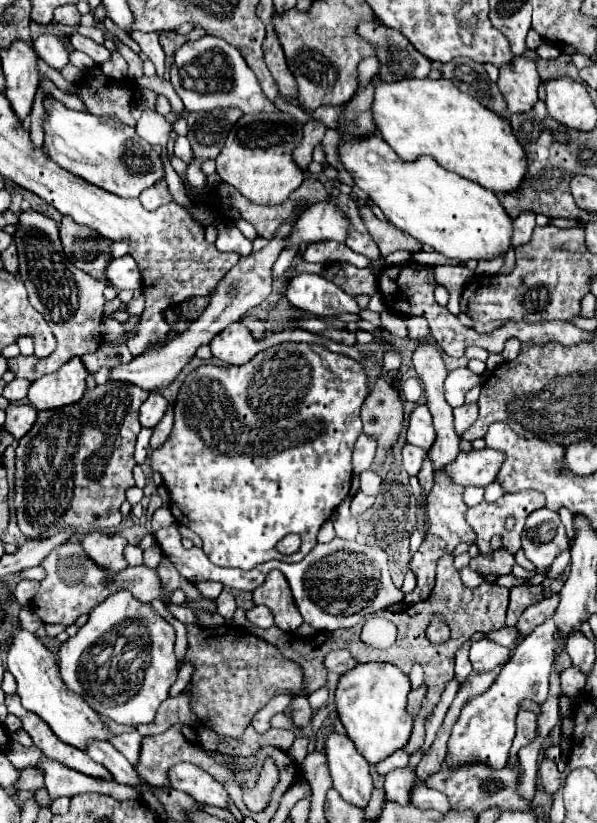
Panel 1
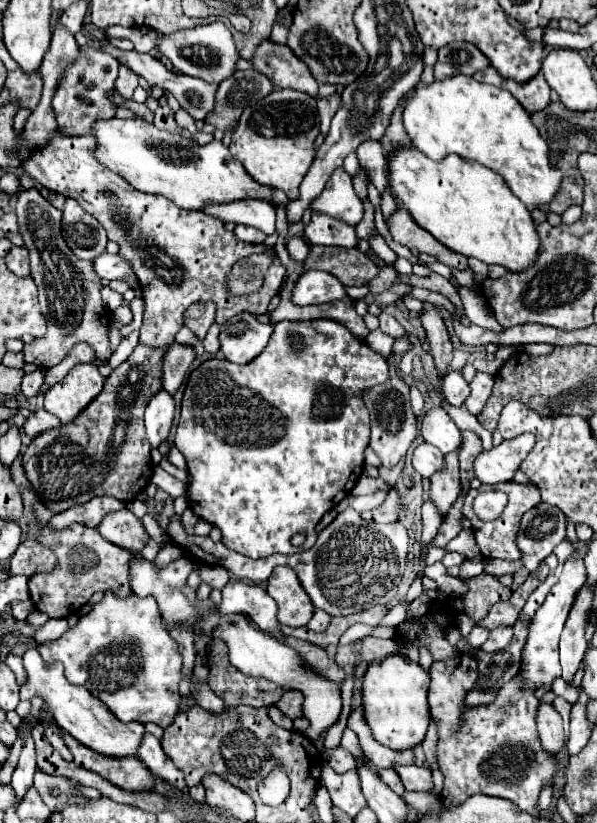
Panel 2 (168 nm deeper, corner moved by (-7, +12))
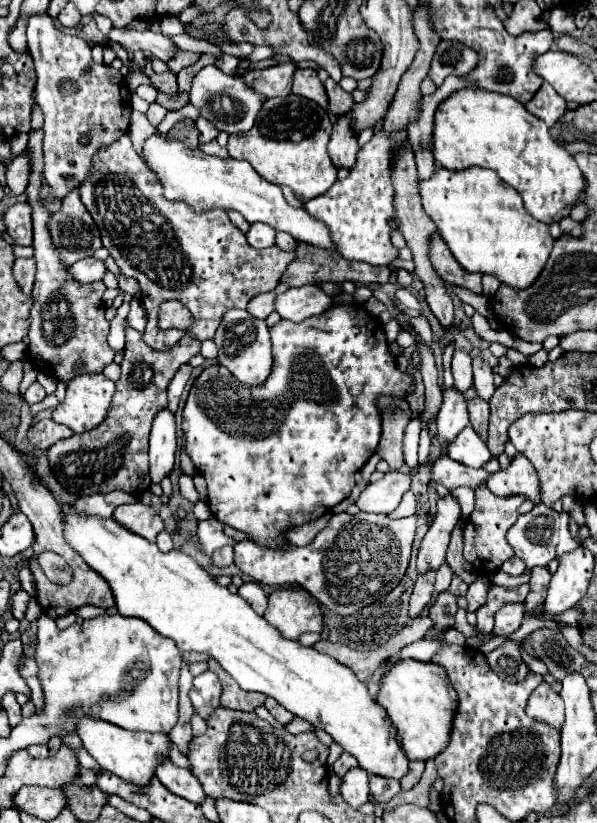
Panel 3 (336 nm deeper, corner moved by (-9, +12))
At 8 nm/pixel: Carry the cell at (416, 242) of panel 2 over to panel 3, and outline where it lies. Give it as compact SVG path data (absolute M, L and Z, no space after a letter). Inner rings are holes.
M438 233L430 237L428 247L430 247L430 253L428 253L430 263L432 263L432 267L440 279L444 279L450 285L466 287L474 293L482 293L482 275L470 273L464 267L460 267L460 263L456 263L454 255L448 251L446 243L440 239Z

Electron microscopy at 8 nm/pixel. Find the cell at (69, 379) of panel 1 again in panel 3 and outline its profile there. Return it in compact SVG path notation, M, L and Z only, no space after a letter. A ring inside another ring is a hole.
M102 373L76 375L66 387L64 401L52 411L52 419L56 423L70 427L74 433L84 433L84 431L100 425L100 421L104 421L104 415L106 415L112 395L114 395L114 389L116 389L114 383L110 379L106 379Z

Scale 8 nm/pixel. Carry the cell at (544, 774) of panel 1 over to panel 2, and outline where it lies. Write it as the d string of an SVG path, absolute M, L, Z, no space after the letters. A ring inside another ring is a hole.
M540 701L540 707L536 711L536 723L544 749L550 753L558 753L564 747L564 729L562 717L552 703Z

